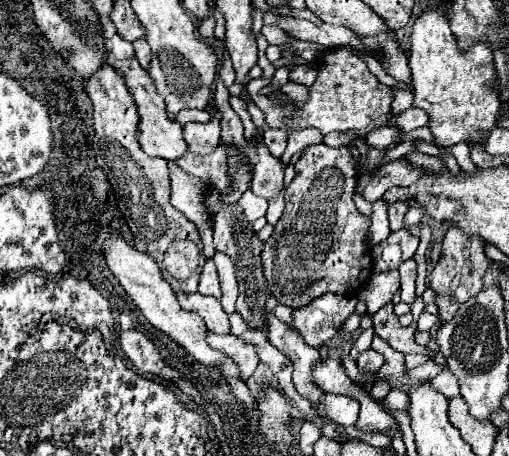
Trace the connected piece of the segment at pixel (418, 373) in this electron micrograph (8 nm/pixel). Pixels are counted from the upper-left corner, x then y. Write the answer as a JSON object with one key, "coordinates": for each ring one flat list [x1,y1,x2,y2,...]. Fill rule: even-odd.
{"coordinates":[[431,359,421,366,407,370,407,375,411,379,430,381,444,369,447,369,446,365,444,367,438,367,438,365]]}

